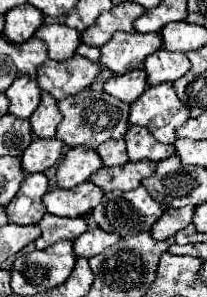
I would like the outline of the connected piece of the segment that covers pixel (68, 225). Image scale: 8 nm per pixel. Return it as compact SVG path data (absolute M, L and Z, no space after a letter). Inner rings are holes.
M44 214L44 218L38 224L42 228L40 238L34 242L38 250L44 250L46 246L52 246L54 242L66 238L76 240L82 232L86 232L86 220L84 218L60 218L52 214Z

